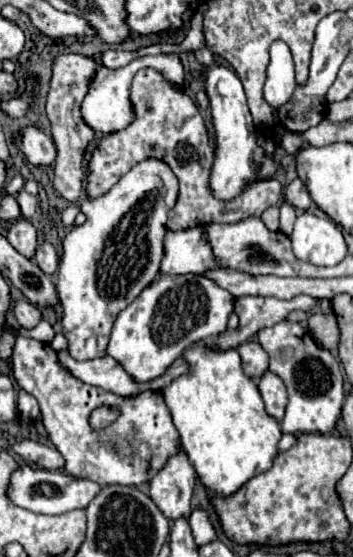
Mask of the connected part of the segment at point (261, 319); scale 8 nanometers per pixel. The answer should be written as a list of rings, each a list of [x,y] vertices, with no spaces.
[[[242,296],[236,298],[234,310],[240,318],[238,330],[226,330],[218,336],[218,348],[236,348],[238,344],[252,338],[260,328],[278,324],[286,320],[286,316],[294,310],[314,312],[318,306],[318,300],[312,296],[296,296],[292,300],[280,300],[280,298],[262,298],[262,296]]]

